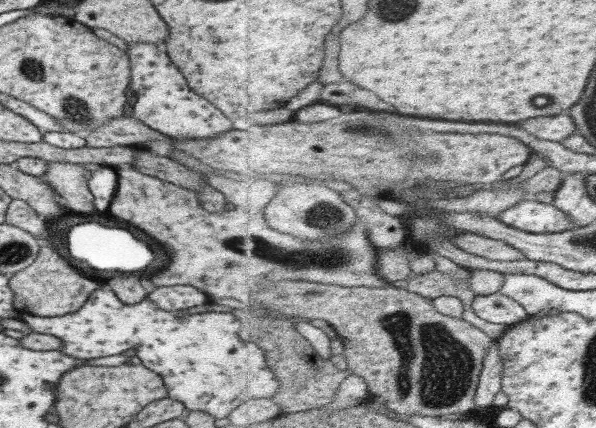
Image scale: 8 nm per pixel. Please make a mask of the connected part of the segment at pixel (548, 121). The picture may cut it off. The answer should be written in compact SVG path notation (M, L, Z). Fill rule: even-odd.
M555 116L555 118L533 118L521 124L521 128L539 140L562 142L577 131L575 119L571 116Z

